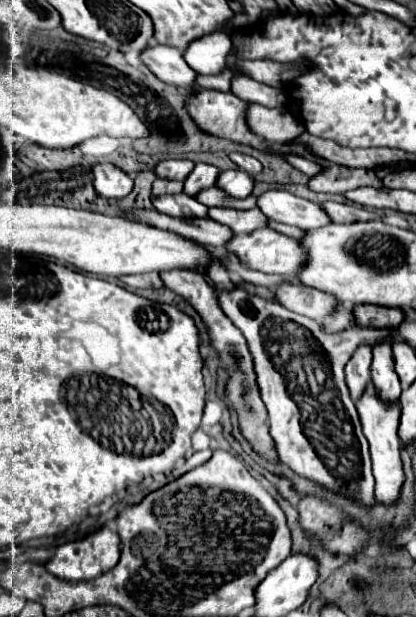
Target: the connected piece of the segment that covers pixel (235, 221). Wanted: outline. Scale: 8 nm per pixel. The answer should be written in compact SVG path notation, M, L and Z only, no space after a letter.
M212 207L210 211L210 219L228 225L234 233L242 235L242 233L250 233L256 231L258 227L262 227L260 223L260 209L248 209L248 211L240 211L240 209L224 209L224 207Z

